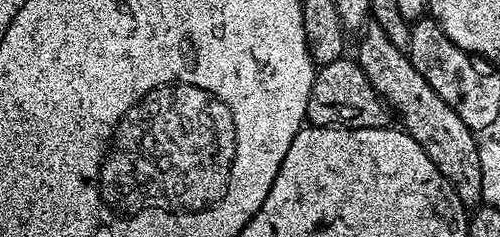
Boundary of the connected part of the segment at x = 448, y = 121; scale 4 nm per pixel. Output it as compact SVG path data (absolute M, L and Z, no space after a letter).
M372 19L367 20L357 37L358 65L364 71L368 83L372 83L374 90L382 96L383 101L392 110L397 124L409 137L416 139L420 147L424 147L428 159L432 159L440 175L448 179L448 183L456 191L462 205L481 206L483 199L480 187L480 151L478 150L480 141L479 138L474 138L477 137L475 130L469 129L460 120L460 115L456 115L456 111L452 111L452 107L448 107L448 103L444 103L444 99L440 99L440 95L436 95L436 91L428 87L424 75L420 75L416 67L412 67L406 51L396 47L396 43L392 43L392 39L384 35L384 29L380 27L380 23Z

